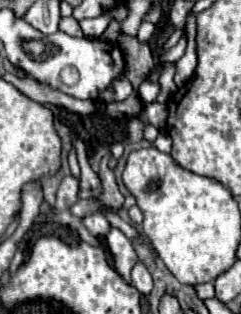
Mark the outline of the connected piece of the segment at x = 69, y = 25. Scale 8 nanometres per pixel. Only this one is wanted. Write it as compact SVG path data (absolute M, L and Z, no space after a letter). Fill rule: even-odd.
M64 17L64 19L60 21L60 29L62 29L64 33L72 35L72 37L80 37L80 35L82 35L80 25L78 25L78 21L76 21L74 17Z

